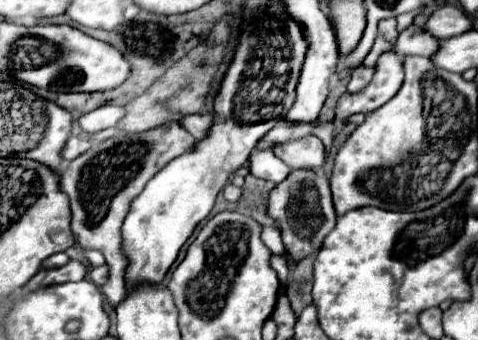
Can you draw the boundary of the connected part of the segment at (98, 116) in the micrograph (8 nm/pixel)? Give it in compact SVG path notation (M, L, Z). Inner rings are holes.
M105 105L99 107L87 115L83 115L79 119L79 125L83 127L83 131L87 133L97 133L103 131L107 127L115 127L123 117L125 117L125 107L117 107L117 105Z

